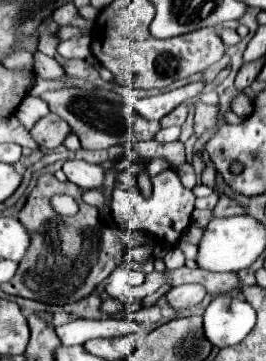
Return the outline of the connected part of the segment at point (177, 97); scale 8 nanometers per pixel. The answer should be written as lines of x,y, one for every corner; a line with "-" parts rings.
195,82
195,84
187,84
183,88
177,88
173,92
145,97
137,101
135,111
147,120
161,120
165,114
169,114
181,102
197,96
201,90
203,90
203,82

